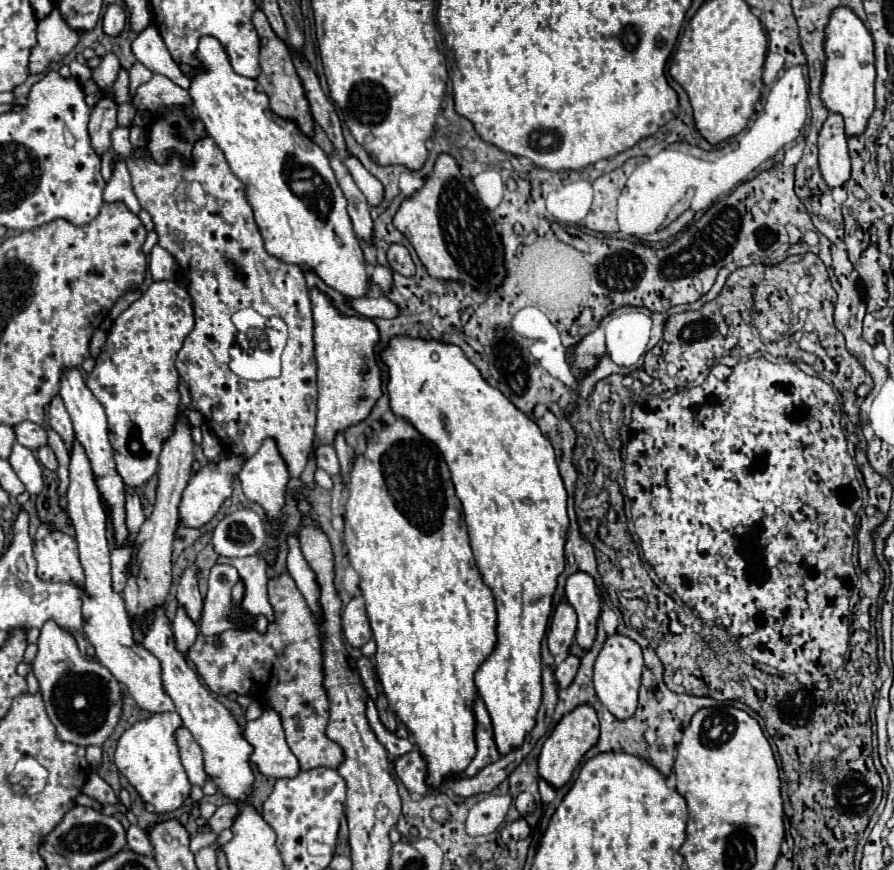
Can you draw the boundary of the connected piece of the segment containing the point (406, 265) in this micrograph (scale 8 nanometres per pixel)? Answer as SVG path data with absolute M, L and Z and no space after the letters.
M391 244L391 248L387 250L387 258L393 272L399 272L403 276L415 274L415 264L411 260L411 254L403 244Z

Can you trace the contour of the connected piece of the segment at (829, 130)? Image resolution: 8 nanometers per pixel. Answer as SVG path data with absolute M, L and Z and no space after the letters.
M829 114L819 130L819 168L825 182L835 188L843 186L851 176L851 162L847 150L845 122L841 114Z

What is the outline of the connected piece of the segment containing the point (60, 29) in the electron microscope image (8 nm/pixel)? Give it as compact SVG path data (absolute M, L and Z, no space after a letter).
M55 8L45 20L39 20L37 46L33 48L31 62L29 62L31 74L45 72L49 62L69 54L75 48L77 40L79 40L79 34L65 24L59 10Z

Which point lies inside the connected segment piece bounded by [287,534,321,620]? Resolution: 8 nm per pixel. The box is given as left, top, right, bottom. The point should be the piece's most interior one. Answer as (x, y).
(303, 575)

